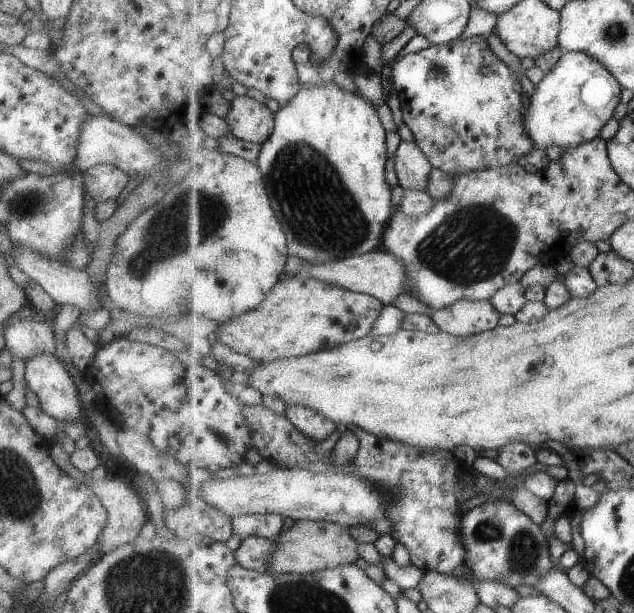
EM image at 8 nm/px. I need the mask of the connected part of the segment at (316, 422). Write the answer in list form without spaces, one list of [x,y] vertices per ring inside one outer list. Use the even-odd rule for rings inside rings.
[[[293,405],[287,408],[287,415],[296,427],[318,441],[328,440],[336,430],[341,430],[338,423],[326,418],[314,409]]]

